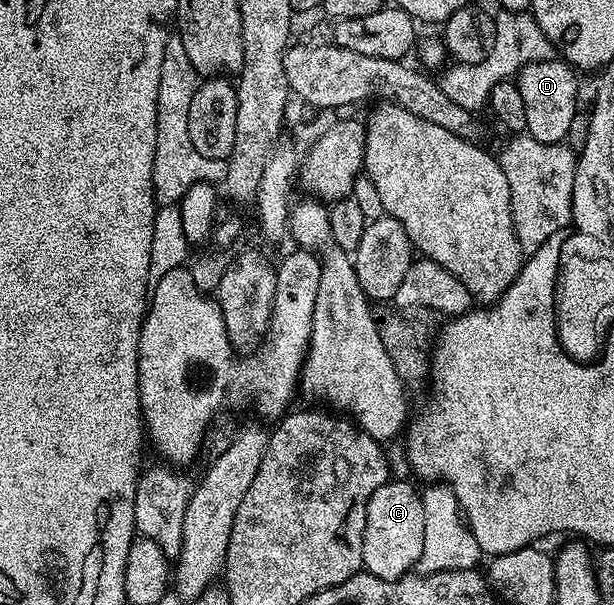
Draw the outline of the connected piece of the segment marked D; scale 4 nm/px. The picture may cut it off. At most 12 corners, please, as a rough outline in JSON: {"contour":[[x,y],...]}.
{"contour":[[531,63],[517,83],[528,135],[562,143],[579,112],[576,71]]}

